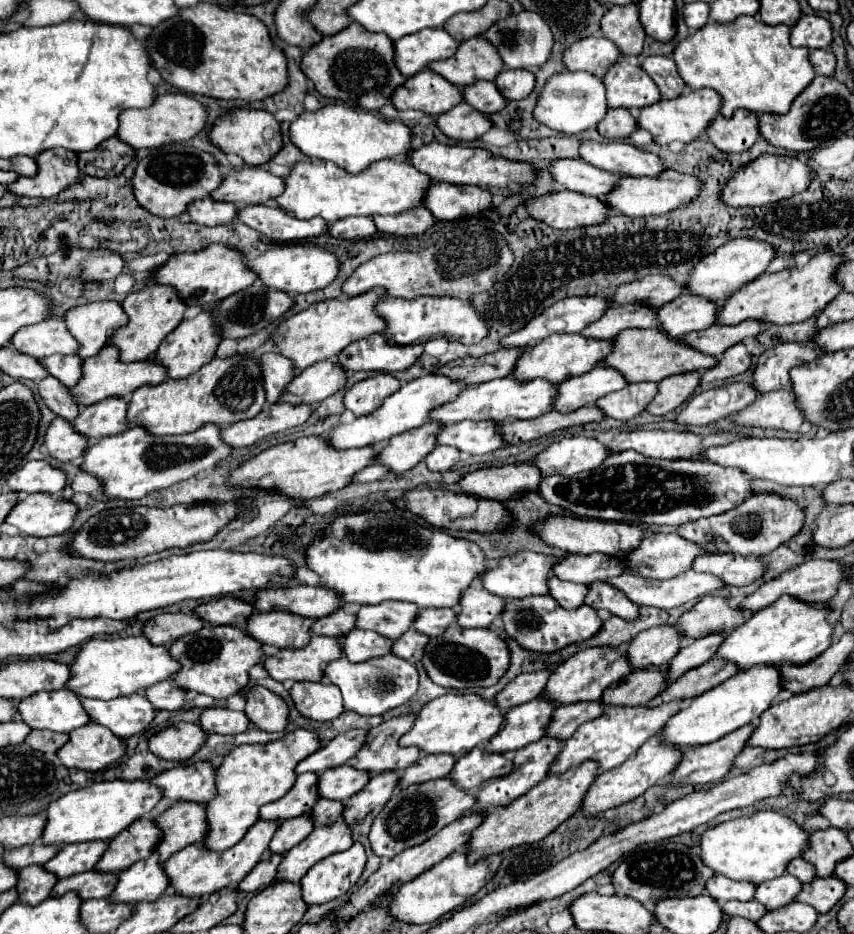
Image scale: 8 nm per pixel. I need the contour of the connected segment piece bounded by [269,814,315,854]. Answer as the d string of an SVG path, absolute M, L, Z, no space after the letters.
M309 814L295 816L293 820L283 820L269 844L269 850L275 854L285 854L289 848L293 848L301 840L305 840L305 836L309 836L313 832L313 828L315 828L315 824Z

